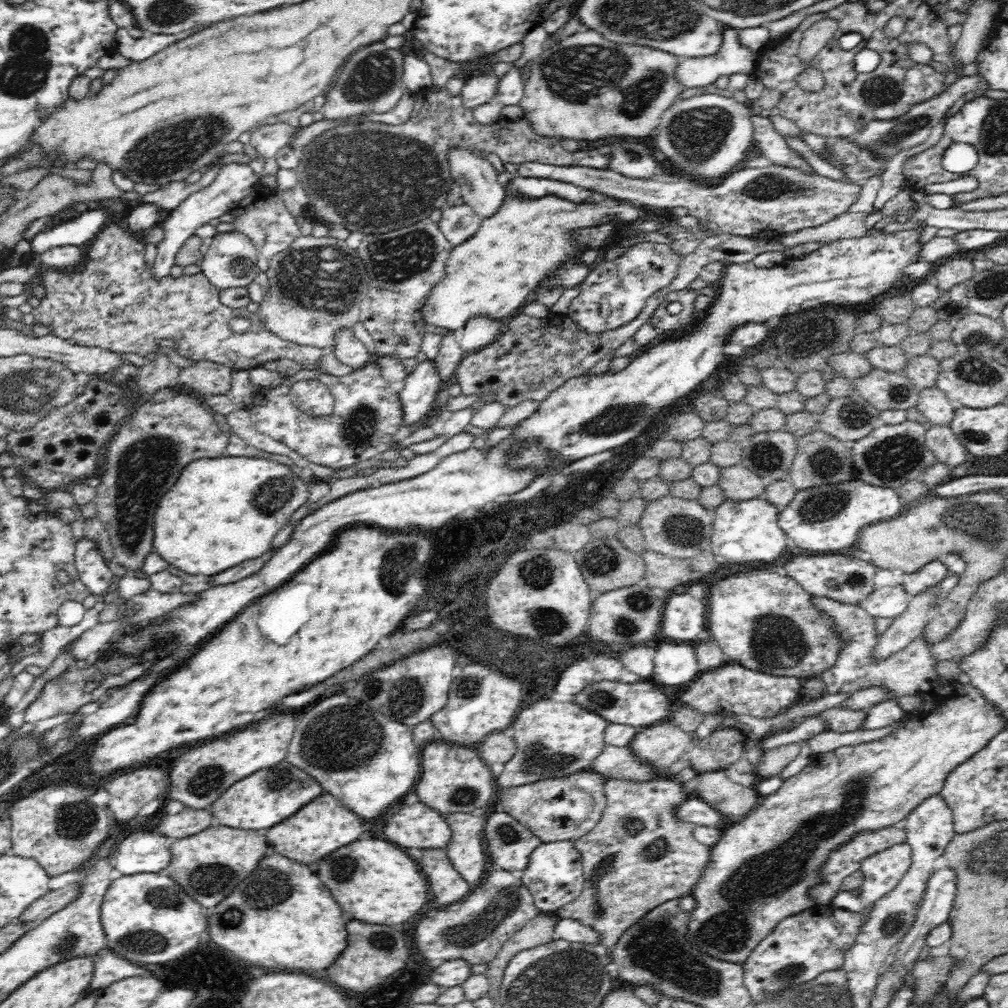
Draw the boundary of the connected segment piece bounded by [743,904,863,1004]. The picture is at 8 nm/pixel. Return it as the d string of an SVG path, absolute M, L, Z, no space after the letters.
M814 904L801 913L782 919L743 964L743 983L753 1004L772 1001L784 990L810 982L824 972L843 969L845 953L855 945L862 925L862 913L831 905Z

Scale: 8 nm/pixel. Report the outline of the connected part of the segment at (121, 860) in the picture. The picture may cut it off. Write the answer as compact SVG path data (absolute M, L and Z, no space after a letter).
M134 832L116 849L116 870L128 876L138 872L162 872L170 862L170 845L175 841L158 832Z

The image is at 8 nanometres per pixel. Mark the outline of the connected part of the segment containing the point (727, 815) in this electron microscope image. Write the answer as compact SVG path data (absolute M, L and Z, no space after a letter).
M725 770L699 774L699 786L693 797L701 799L728 822L742 821L759 804L761 796L754 787L745 787L731 780Z

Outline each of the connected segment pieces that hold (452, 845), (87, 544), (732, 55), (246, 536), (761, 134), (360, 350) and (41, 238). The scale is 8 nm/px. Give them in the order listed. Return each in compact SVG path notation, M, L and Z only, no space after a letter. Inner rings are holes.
M463 812L440 815L450 827L450 840L444 848L446 856L466 882L478 885L491 866L482 839L485 817Z
M88 537L75 541L74 563L79 572L79 580L93 595L101 595L111 588L114 573L106 563L98 543Z
M726 27L722 32L722 46L717 54L704 58L680 58L676 77L684 88L706 86L714 83L718 76L727 74L754 73L759 53L754 53L743 45L739 33L741 29Z
M220 456L220 458L202 458L193 461L186 470L182 470L182 476L178 478L176 486L162 498L158 510L156 510L156 540L154 540L154 550L168 560L170 564L176 564L184 572L190 574L202 574L210 576L220 574L222 570L228 570L240 562L246 562L250 558L258 558L264 552L270 550L266 546L272 536L288 524L293 512L306 502L311 483L298 477L289 466L250 456ZM264 490L264 494L270 496L260 496L270 510L274 510L272 516L264 516L260 508L254 504L254 492Z
M752 117L753 144L761 148L761 154L764 158L774 161L777 165L802 169L806 173L814 173L804 157L790 149L782 138L782 135L774 129L768 118Z
M352 327L338 329L333 337L334 344L331 350L340 362L357 369L373 359L368 348L354 335Z
M86 211L75 219L62 222L47 231L40 231L31 240L31 251L42 254L56 246L84 247L104 228L108 214L111 213Z

